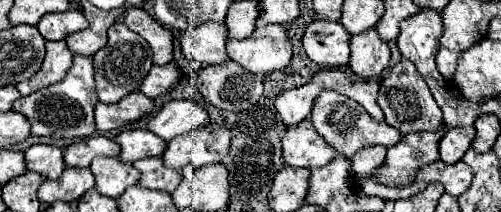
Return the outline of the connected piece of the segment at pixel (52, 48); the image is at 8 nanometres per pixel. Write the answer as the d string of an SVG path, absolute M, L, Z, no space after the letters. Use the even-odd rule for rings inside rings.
M65 40L47 42L47 54L45 54L45 60L43 60L39 72L33 78L21 82L17 86L17 90L21 92L21 96L27 96L27 94L41 90L43 86L51 86L51 84L63 80L63 76L71 68L71 60L73 60L73 56L71 56Z

